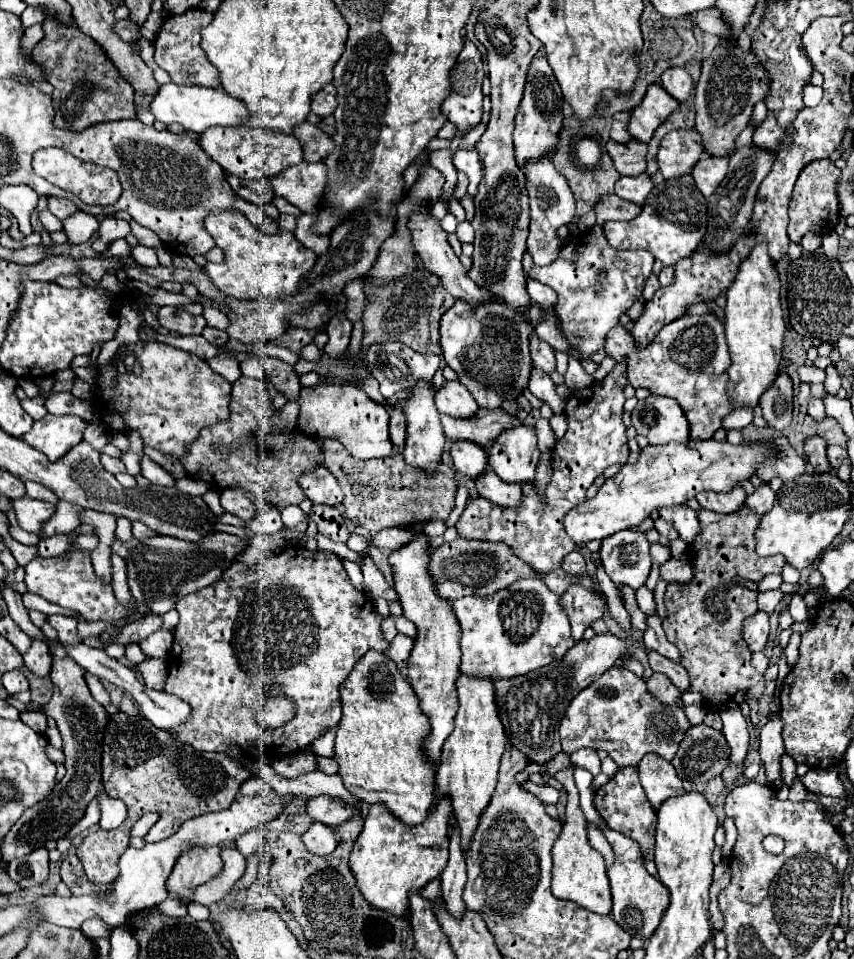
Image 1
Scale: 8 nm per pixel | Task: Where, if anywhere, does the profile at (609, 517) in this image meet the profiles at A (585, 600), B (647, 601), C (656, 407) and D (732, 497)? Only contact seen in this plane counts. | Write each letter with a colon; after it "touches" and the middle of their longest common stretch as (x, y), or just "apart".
A: apart
B: apart
C: touches (669, 443)
D: touches (715, 491)

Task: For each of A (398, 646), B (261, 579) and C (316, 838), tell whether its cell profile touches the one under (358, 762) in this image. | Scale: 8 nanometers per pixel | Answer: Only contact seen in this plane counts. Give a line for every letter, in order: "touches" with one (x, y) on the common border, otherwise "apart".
A: touches (394, 662)
B: touches (346, 679)
C: apart

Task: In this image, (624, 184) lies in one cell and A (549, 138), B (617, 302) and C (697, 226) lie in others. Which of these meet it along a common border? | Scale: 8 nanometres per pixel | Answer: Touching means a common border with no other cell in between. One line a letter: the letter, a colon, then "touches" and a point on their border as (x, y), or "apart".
A: apart
B: touches (627, 199)
C: touches (646, 196)

